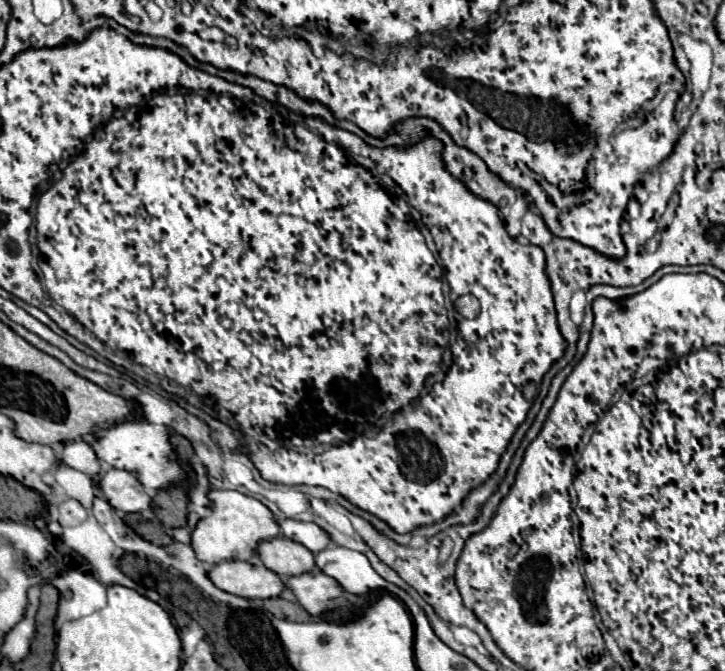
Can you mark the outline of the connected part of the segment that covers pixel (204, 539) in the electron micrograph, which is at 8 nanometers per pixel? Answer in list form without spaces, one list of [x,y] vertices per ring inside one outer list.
[[[208,490],[210,500],[210,516],[200,518],[196,528],[192,530],[190,546],[194,548],[194,554],[198,560],[214,566],[222,560],[234,558],[234,560],[254,560],[254,548],[260,540],[270,540],[278,536],[280,528],[272,518],[272,512],[258,502],[256,498],[250,498],[246,494],[240,494],[236,490]]]

